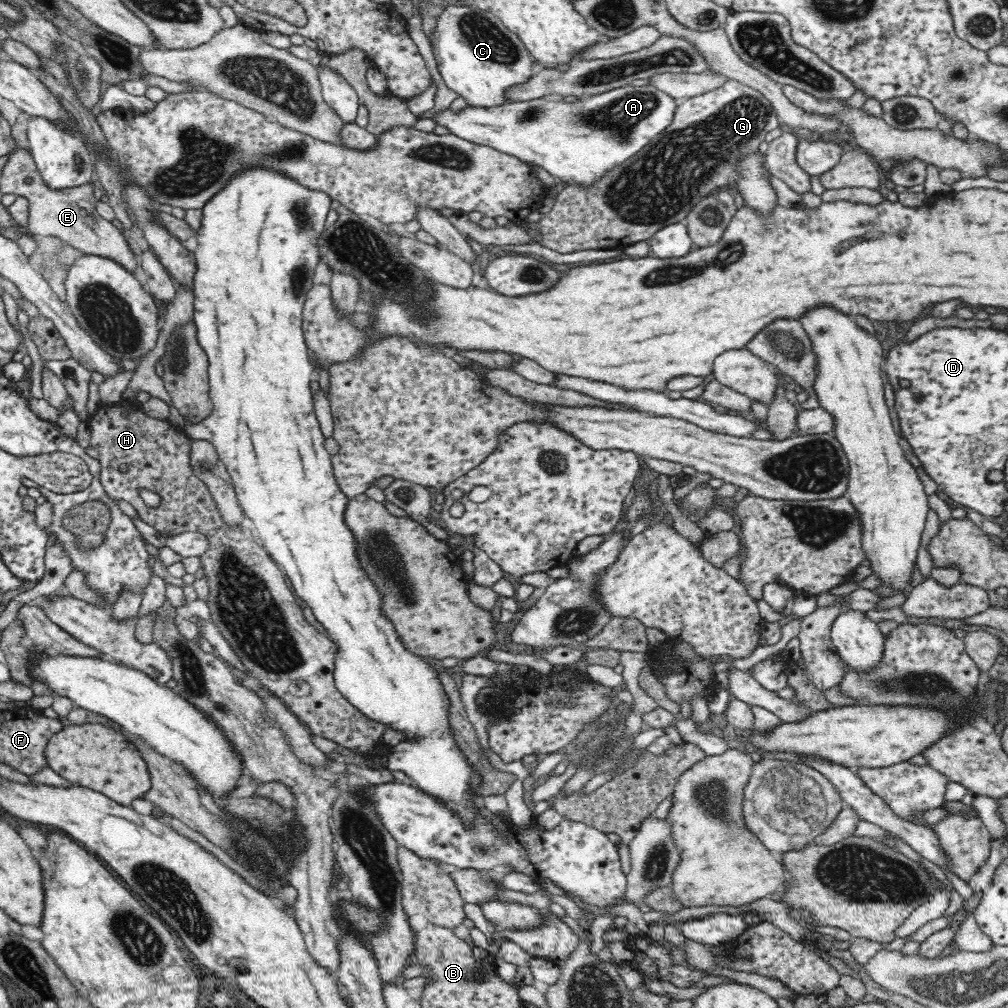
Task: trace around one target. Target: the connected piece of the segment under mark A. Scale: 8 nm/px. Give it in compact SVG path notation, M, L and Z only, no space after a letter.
M654 85L622 86L614 90L584 98L542 97L536 100L506 103L490 108L466 106L460 110L450 107L434 112L430 117L436 125L447 128L450 133L464 140L495 148L527 162L538 164L553 177L572 184L594 184L604 172L622 164L636 154L656 135L672 124L678 100L668 96Z

